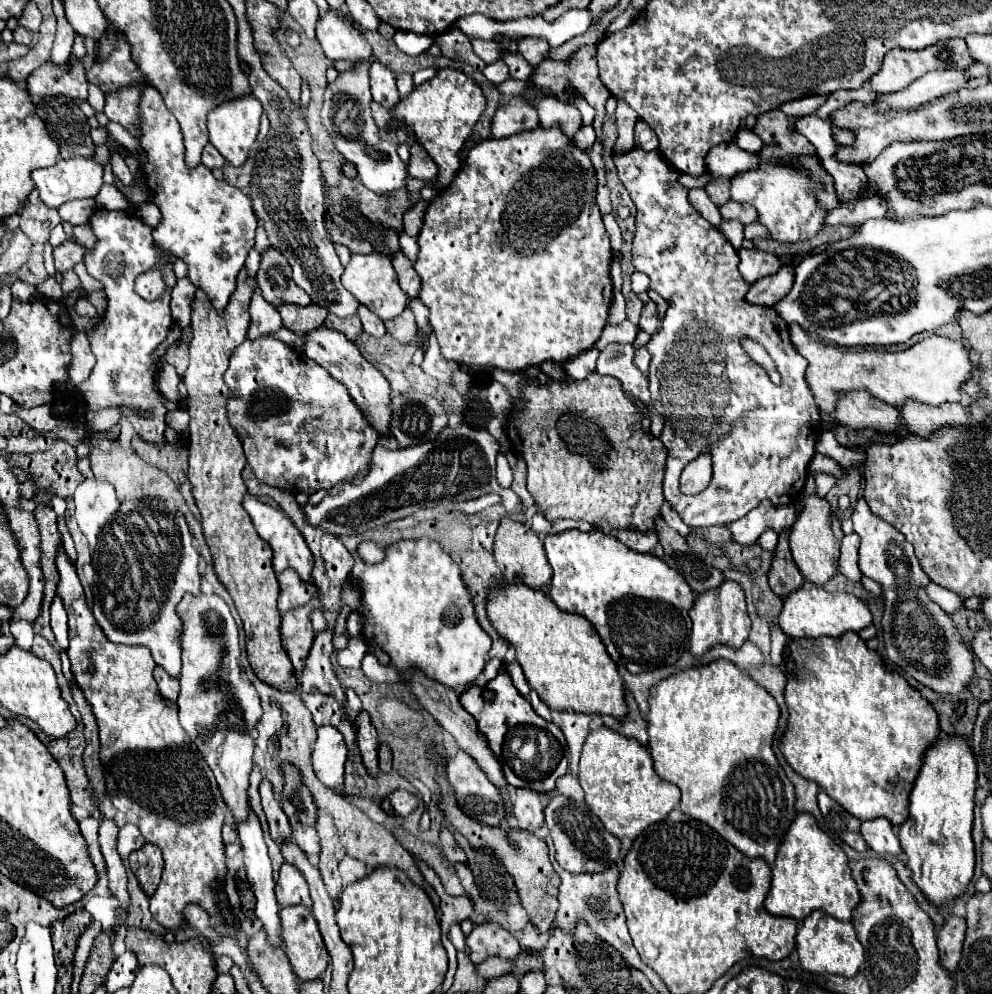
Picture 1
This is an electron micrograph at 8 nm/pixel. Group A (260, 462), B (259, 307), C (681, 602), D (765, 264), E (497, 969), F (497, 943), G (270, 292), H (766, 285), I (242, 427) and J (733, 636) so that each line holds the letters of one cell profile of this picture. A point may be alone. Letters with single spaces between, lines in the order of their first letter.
A I
B
C
D
E
F
G
H
J

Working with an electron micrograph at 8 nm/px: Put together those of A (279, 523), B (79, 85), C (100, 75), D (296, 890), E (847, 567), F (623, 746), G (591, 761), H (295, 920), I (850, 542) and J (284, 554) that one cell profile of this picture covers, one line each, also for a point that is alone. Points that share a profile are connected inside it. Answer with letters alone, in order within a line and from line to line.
A J
B
C
D
E I
F G
H

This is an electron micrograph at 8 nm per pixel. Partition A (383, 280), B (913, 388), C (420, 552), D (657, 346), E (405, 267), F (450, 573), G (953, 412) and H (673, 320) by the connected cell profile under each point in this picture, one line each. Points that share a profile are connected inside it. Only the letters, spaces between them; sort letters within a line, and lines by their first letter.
A
B
C F
D H
E
G

